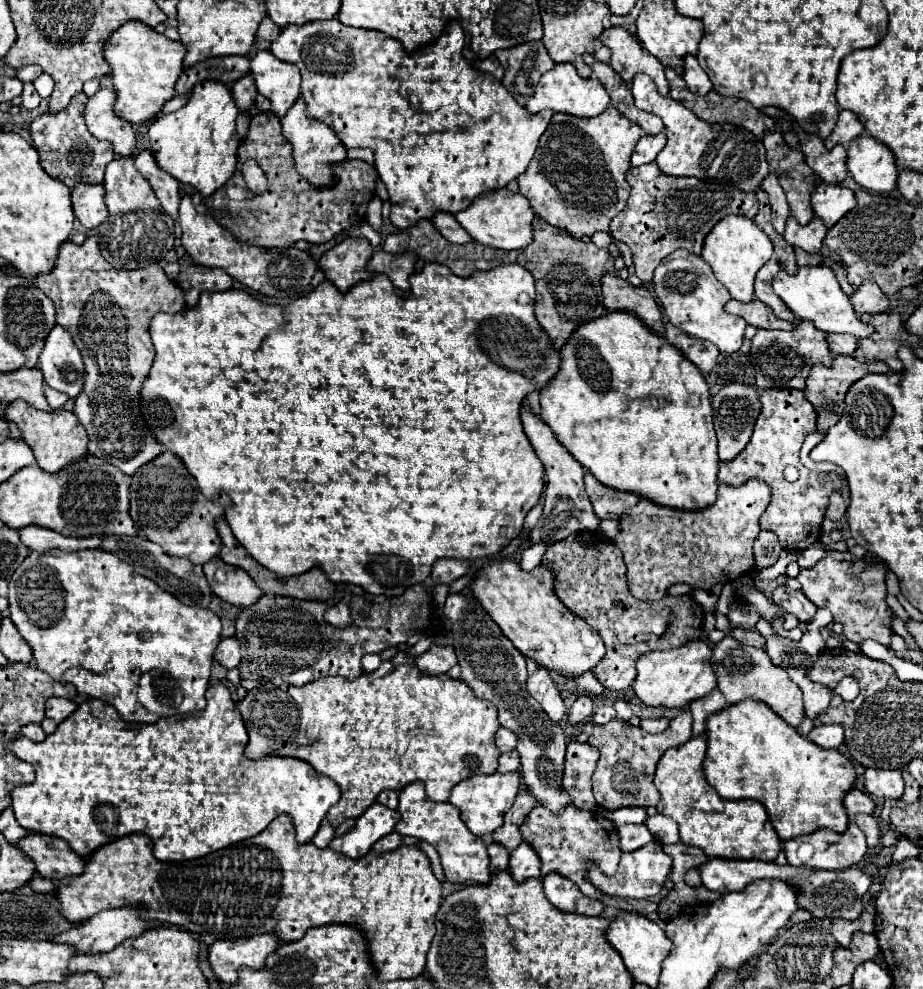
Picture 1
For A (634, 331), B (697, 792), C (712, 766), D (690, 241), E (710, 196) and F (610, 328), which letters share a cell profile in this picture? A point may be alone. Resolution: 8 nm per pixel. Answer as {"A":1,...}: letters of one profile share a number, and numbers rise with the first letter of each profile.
{"A":1,"B":2,"C":3,"D":4,"E":4,"F":1}

